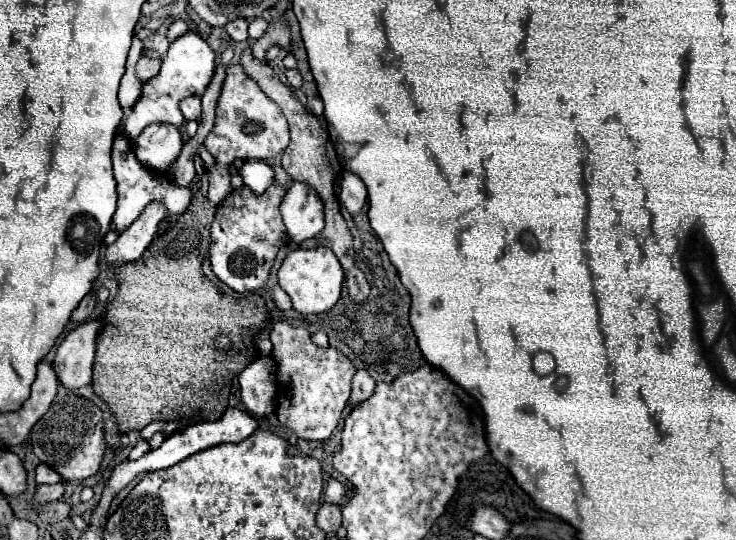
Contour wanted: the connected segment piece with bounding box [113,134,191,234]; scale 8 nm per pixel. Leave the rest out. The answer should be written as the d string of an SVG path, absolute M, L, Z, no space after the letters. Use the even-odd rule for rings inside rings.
M117 134L115 144L113 144L113 170L115 170L115 180L117 180L117 194L119 194L119 202L117 202L117 212L113 216L113 226L115 230L121 234L125 232L139 216L141 212L151 204L151 202L163 202L165 208L169 210L169 214L181 214L185 212L185 208L191 202L191 190L183 188L179 184L175 184L171 178L145 168L137 156L133 156L133 146L131 140Z

